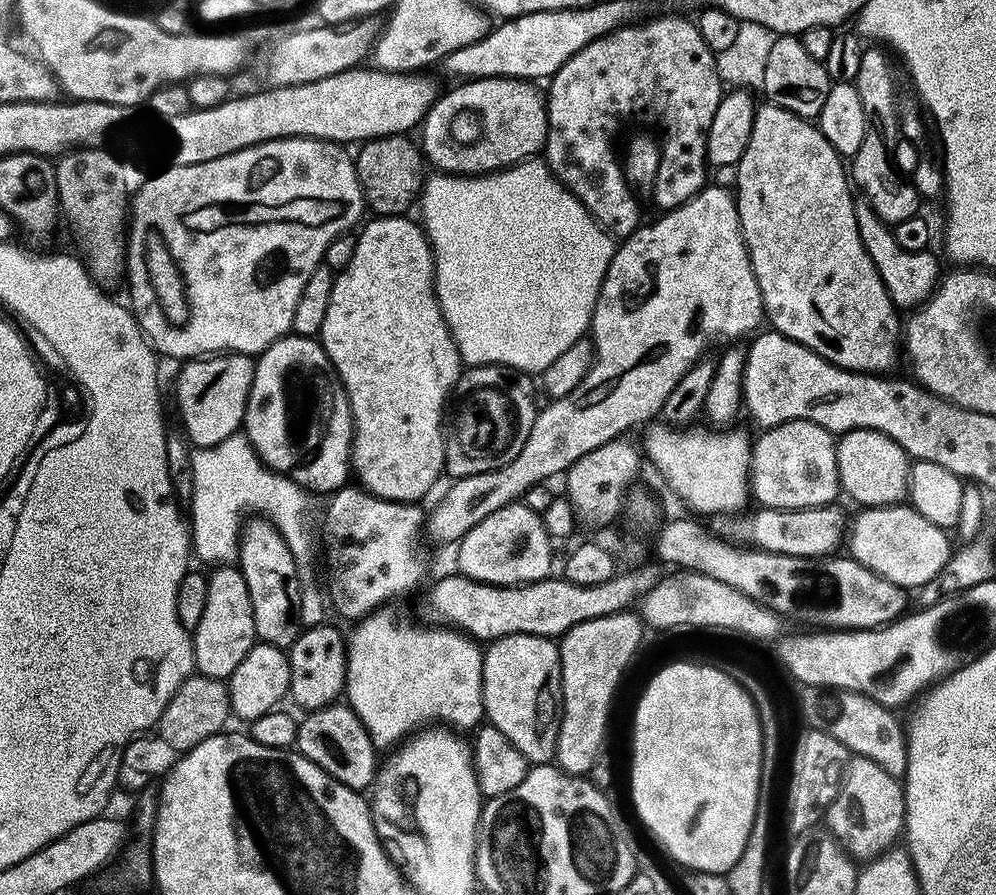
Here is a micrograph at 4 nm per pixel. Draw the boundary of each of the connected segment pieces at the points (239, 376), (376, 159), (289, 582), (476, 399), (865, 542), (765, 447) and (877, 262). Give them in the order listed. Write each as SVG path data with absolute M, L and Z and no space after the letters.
M241 352L201 356L179 365L174 381L176 404L184 423L182 432L193 449L218 446L218 442L226 442L226 438L241 431L255 369L255 359Z
M408 134L399 136L379 136L363 141L359 145L360 153L355 153L354 163L358 182L364 191L364 202L373 208L376 216L403 216L413 211L419 201L426 179L426 157L421 145L412 141Z
M256 516L249 519L241 529L238 567L246 580L254 611L254 626L257 637L276 648L287 649L300 633L300 593L298 582L299 567L289 544L271 521Z
M481 364L461 371L454 396L460 399L456 412L464 416L464 420L460 416L450 420L450 435L444 442L444 472L447 475L459 478L486 474L518 458L518 450L522 450L526 438L530 438L538 411L532 380L531 375L498 364Z
M907 503L887 504L881 508L864 506L859 511L853 520L851 517L846 532L847 555L874 574L886 578L886 582L905 590L919 590L936 579L948 565L954 551L953 543L948 542L949 533L934 526L930 518L922 518L922 514Z
M795 420L794 422L782 422L778 426L774 426L773 428L763 429L759 433L760 437L755 437L754 443L752 445L752 461L750 462L750 466L748 467L748 486L750 489L750 496L753 501L761 508L817 508L818 506L822 506L823 504L831 504L837 498L836 495L841 495L842 489L840 486L840 475L838 474L838 464L836 462L836 442L837 437L833 435L831 432L827 432L822 426L818 426L814 422L806 422L805 420Z
M867 202L857 203L856 221L858 222L858 234L862 238L862 246L866 246L866 254L870 254L870 258L897 309L912 310L923 304L935 292L936 285L942 279L940 264L936 261L932 250L923 252L902 250L898 246L898 238L894 238L892 228L878 218L878 214Z

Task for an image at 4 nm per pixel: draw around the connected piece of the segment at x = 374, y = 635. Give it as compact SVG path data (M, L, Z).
M388 606L377 608L376 611L364 617L364 619L355 621L353 628L356 629L352 633L349 631L346 636L346 645L348 647L348 673L346 674L346 682L344 683L346 703L349 708L354 710L354 714L358 714L362 726L366 726L366 730L372 735L372 745L378 750L391 750L405 738L435 724L447 726L453 730L464 730L460 728L472 727L472 729L475 729L485 719L484 653L481 645L473 640L471 636L454 628L447 626L419 628L416 624L407 624L404 620L396 620L395 614L390 609L391 607Z

